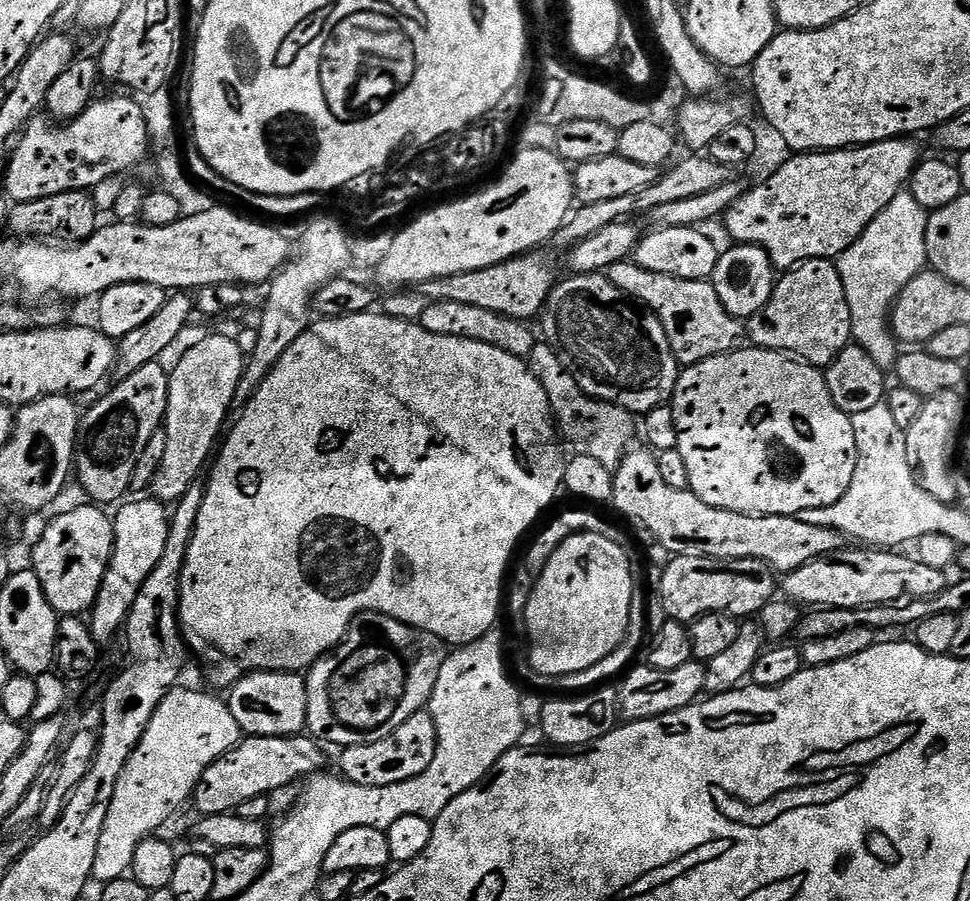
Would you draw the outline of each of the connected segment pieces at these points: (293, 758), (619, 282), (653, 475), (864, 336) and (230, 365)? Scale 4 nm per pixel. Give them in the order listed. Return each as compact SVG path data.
M308 734L295 736L249 736L220 756L200 775L194 793L194 805L200 816L235 812L238 805L250 798L268 796L295 780L303 781L323 773L324 752L321 741Z
M631 259L610 266L606 275L618 290L649 308L660 319L676 362L681 366L735 352L741 347L740 339L745 339L745 325L726 311L714 286L707 280L683 280L654 274L654 270L646 270Z
M633 447L624 453L620 465L614 469L611 503L628 520L637 520L662 547L672 556L690 558L714 558L715 560L765 560L777 573L787 574L806 566L820 556L829 556L831 552L841 551L845 547L846 537L838 530L826 526L810 526L806 518L794 516L747 516L741 512L727 512L721 508L702 502L691 490L674 490L662 479L662 470L658 470L656 456L647 447Z
M911 191L900 192L878 218L866 226L866 230L835 261L842 278L842 290L846 290L846 302L850 306L852 340L878 366L885 370L896 367L902 352L890 323L892 307L910 281L925 271L928 264L926 230L929 213L913 198Z
M231 335L208 336L198 341L193 348L186 349L176 369L171 369L168 378L168 409L162 425L162 431L166 434L166 451L150 485L151 495L161 504L175 505L182 494L186 494L186 490L190 490L190 486L201 479L200 471L204 463L206 468L225 431L224 419L232 412L232 399L238 390L245 363L244 351Z

